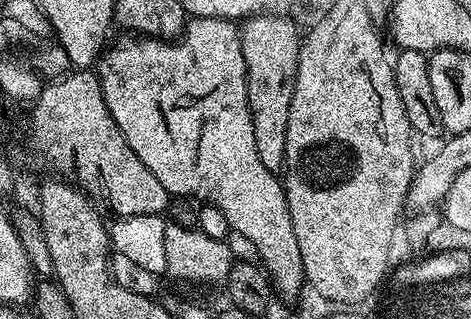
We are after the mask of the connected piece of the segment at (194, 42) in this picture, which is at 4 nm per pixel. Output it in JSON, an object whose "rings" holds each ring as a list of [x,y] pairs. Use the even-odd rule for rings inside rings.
{"rings":[[[192,17],[185,24],[183,33],[179,34],[175,40],[157,39],[152,35],[124,35],[121,41],[114,41],[105,48],[98,62],[98,76],[106,99],[106,107],[110,107],[110,115],[114,115],[114,123],[118,123],[126,143],[130,143],[134,155],[138,155],[138,159],[142,159],[142,163],[146,163],[146,167],[150,167],[150,175],[154,175],[154,179],[158,179],[158,183],[162,183],[162,187],[166,187],[166,191],[173,198],[197,197],[197,202],[207,202],[207,204],[218,207],[218,211],[222,211],[222,215],[226,215],[229,230],[238,236],[246,236],[257,247],[262,268],[268,274],[273,290],[279,296],[280,293],[284,297],[298,296],[303,289],[306,289],[302,251],[298,251],[298,238],[294,236],[294,219],[290,219],[290,207],[286,203],[281,178],[262,164],[262,159],[258,159],[258,147],[254,147],[254,123],[248,102],[248,68],[246,59],[242,55],[242,43],[237,22],[227,17]]]}

